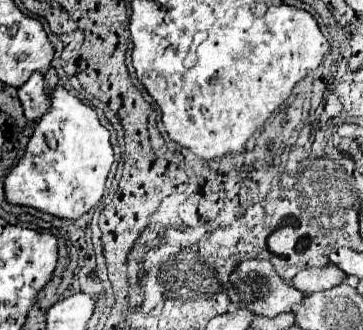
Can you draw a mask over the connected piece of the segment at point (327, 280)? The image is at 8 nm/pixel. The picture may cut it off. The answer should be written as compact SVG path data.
M327 264L323 268L301 270L299 274L293 276L291 284L293 284L293 288L301 290L303 294L311 294L311 292L319 292L319 290L329 290L329 288L341 284L343 278L345 278L345 274L337 266Z

